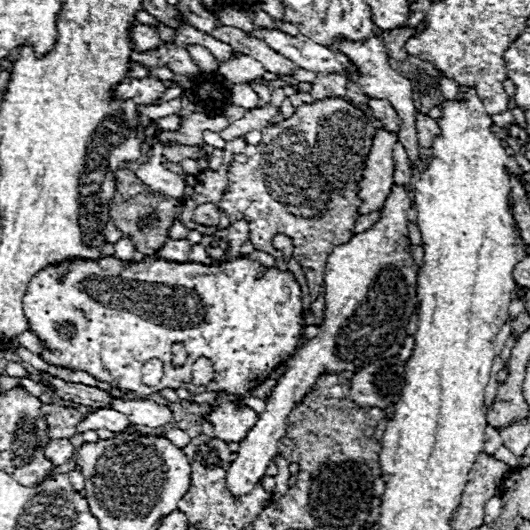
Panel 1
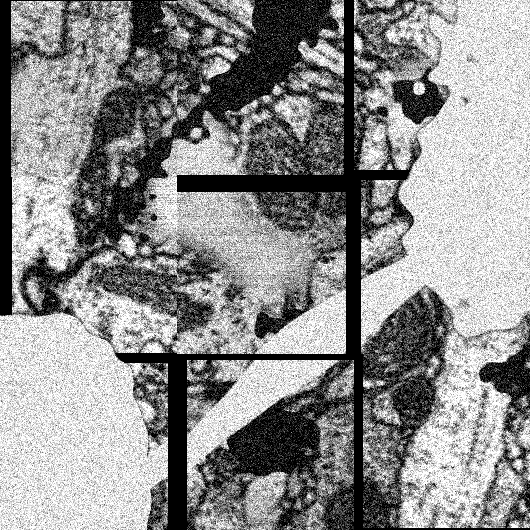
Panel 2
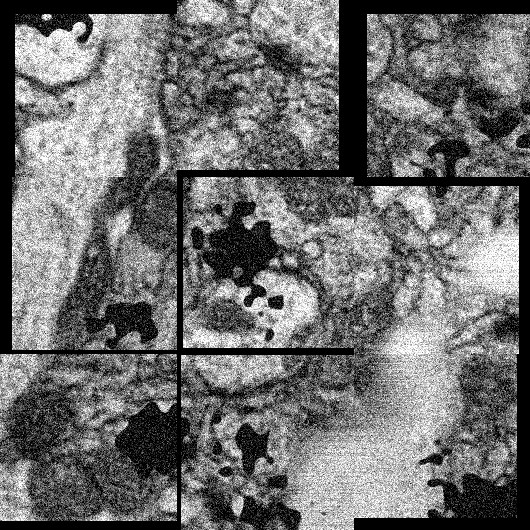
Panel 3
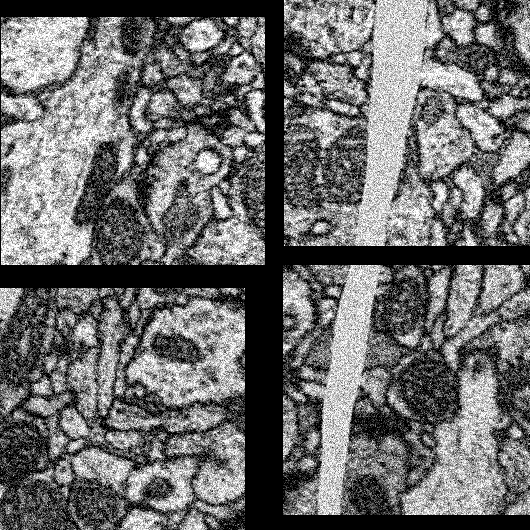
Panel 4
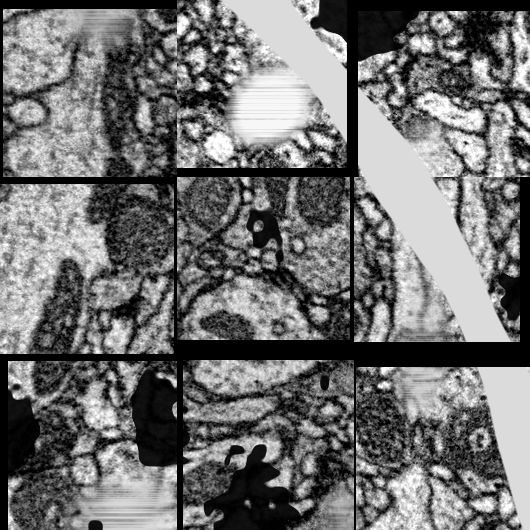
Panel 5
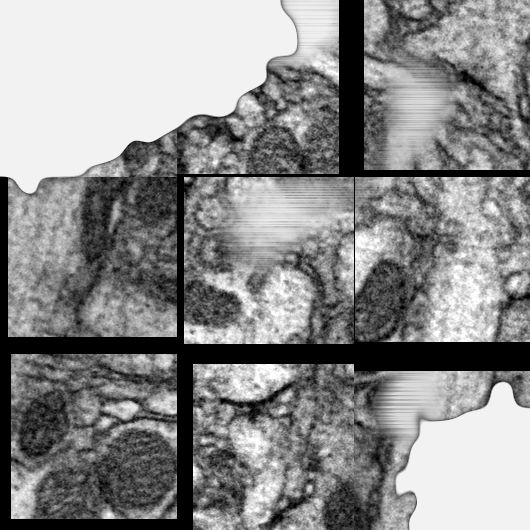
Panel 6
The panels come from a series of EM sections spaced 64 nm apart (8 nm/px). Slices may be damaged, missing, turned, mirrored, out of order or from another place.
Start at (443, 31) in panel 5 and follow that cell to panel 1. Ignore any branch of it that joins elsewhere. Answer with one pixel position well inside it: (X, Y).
(391, 8)

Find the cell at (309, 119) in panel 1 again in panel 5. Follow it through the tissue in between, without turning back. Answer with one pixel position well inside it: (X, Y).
(294, 192)

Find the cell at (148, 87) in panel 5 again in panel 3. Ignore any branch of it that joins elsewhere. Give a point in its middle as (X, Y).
(175, 69)

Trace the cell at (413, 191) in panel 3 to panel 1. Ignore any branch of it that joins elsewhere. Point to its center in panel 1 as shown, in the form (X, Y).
(376, 77)

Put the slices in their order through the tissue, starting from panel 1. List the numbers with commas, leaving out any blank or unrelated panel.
1, 2, 6, 3, 4, 5

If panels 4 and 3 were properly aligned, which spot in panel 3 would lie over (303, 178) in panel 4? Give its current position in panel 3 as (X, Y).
(310, 193)

